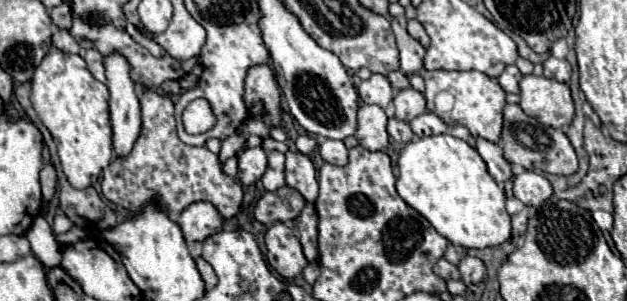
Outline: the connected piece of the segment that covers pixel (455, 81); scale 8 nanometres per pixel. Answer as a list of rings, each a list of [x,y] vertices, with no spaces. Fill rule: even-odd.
[[[420,70],[420,76],[426,80],[426,100],[428,110],[438,114],[446,124],[462,124],[470,130],[474,138],[486,138],[490,142],[500,142],[502,134],[502,108],[506,104],[506,92],[498,84],[496,78],[490,78],[482,72],[470,70],[470,72],[446,72],[446,70]],[[440,94],[452,96],[452,108],[446,112],[440,112],[436,106],[436,98]]]

